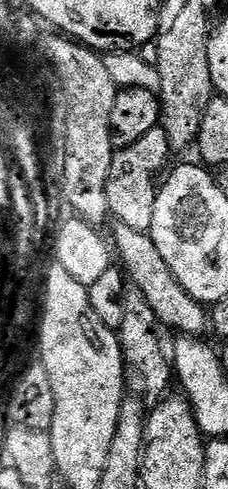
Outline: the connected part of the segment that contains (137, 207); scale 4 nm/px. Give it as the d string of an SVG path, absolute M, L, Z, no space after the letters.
M162 126L151 129L132 145L115 150L114 160L110 166L110 176L106 186L106 196L110 206L110 215L118 223L128 225L128 229L149 232L154 212L156 182L154 178L163 174L162 166L171 158L170 142Z

